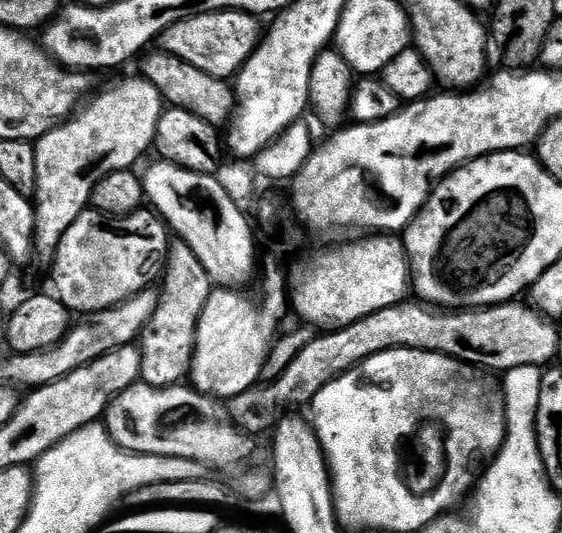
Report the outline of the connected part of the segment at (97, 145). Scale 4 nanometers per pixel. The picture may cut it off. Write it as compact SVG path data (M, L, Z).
M141 77L128 79L102 92L82 113L77 112L61 126L37 140L38 157L41 161L40 189L44 195L36 199L36 217L40 233L45 239L57 244L75 221L82 216L94 196L94 189L109 173L125 171L137 166L142 155L157 142L159 122L166 110L166 100L158 87Z

